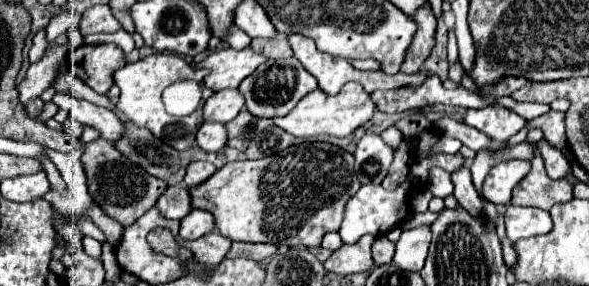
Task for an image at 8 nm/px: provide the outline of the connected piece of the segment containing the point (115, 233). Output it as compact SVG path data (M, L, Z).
M92 204L92 206L84 212L84 216L86 216L88 220L92 218L92 222L106 234L106 238L108 238L110 244L118 244L118 240L122 238L124 226L118 224L114 218L110 218L98 204Z

